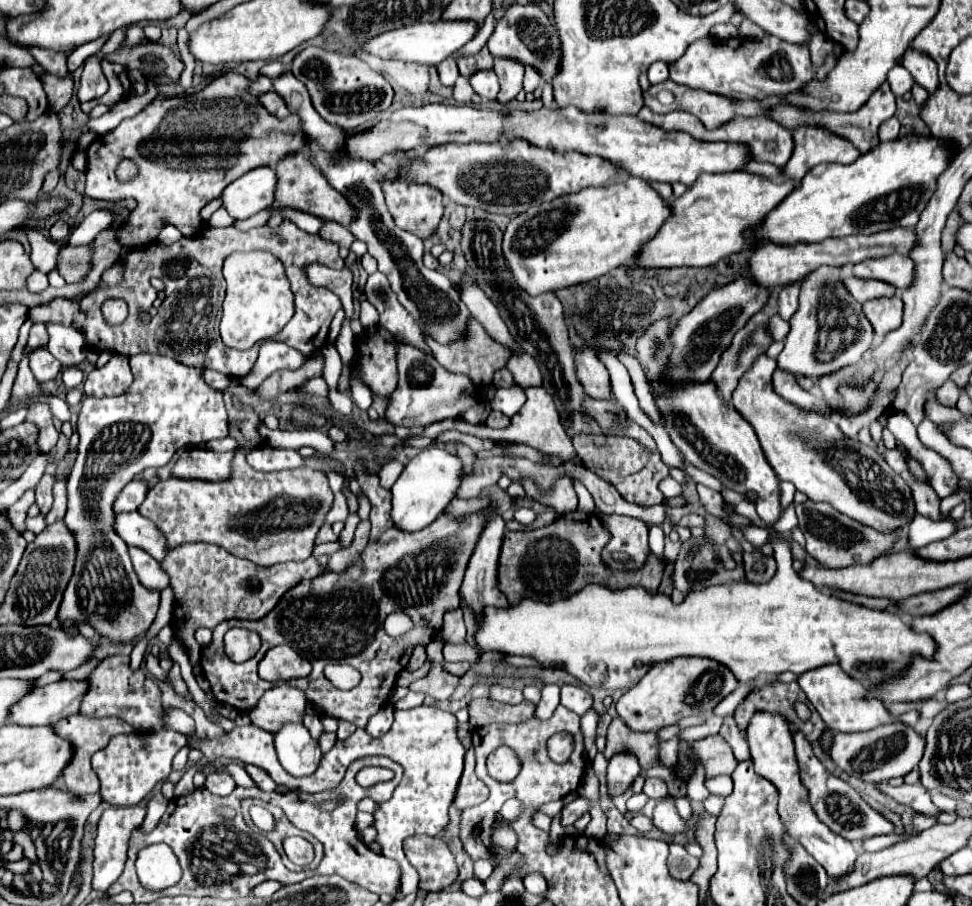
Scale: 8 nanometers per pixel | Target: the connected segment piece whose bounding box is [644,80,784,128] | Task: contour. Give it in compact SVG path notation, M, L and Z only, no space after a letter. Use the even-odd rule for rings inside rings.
M666 80L666 82L658 84L658 86L650 86L650 90L644 94L644 104L650 106L656 114L664 114L664 112L670 112L670 110L686 110L686 112L696 114L696 118L700 118L706 128L716 128L716 126L728 122L730 118L734 118L736 114L742 114L742 116L746 116L746 118L750 118L750 116L760 116L760 114L764 114L770 106L774 106L774 104L778 104L778 102L782 102L782 100L784 100L784 98L766 98L766 100L762 100L762 102L754 102L754 100L734 102L734 100L728 100L726 96L712 94L712 92L706 92L706 90L694 90L694 88L676 84L676 82L672 82L672 80ZM660 90L670 90L672 94L676 94L674 102L672 102L672 104L662 104L662 102L658 100L658 92L660 92Z

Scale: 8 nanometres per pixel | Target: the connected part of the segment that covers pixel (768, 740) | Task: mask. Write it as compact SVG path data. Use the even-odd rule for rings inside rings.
M758 710L750 718L750 724L748 724L748 730L746 730L746 738L748 738L748 744L750 744L750 756L752 756L756 772L760 776L768 778L780 792L778 812L780 812L782 822L788 828L788 834L794 840L798 840L816 858L816 862L820 862L824 866L824 870L828 872L830 878L838 880L838 878L844 878L844 876L852 874L856 858L858 858L858 850L852 846L852 842L848 842L842 836L834 834L828 826L824 826L814 816L814 812L812 812L812 808L808 804L808 792L800 784L798 762L796 762L796 756L794 756L794 742L792 742L792 734L790 734L788 722L782 720L780 714Z

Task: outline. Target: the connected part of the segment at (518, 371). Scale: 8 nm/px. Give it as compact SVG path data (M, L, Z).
M528 354L510 358L510 360L508 360L508 368L510 368L516 384L520 384L522 388L540 386L540 382L542 382L540 368L538 368L538 364L536 364Z

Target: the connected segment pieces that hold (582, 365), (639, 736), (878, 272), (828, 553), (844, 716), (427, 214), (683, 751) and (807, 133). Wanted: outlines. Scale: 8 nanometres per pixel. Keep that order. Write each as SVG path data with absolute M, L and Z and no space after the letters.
M576 350L576 374L578 380L582 380L582 386L586 394L590 394L596 400L610 400L614 402L614 392L610 384L608 368L598 360L598 356L592 350Z
M614 718L608 726L604 758L610 760L614 754L630 752L638 758L642 770L664 766L660 760L660 740L654 732L632 732L626 730L620 718Z
M890 254L886 258L868 258L852 266L852 274L858 278L874 278L882 282L890 282L898 290L910 286L912 278L912 260L902 254Z
M812 500L798 504L796 514L798 514L798 528L804 532L804 538L806 538L808 554L826 568L842 568L842 566L872 562L874 558L886 554L888 548L898 538L898 532L878 534L876 530L870 530L868 526L862 526L862 524L838 514L832 506L812 502Z
M822 666L818 670L808 670L806 674L798 676L798 684L804 690L804 694L808 696L808 700L812 702L812 706L818 710L818 714L822 716L824 724L834 730L834 732L864 732L882 724L890 724L890 722L906 722L906 724L914 724L918 722L920 712L918 710L910 710L908 714L902 714L898 718L892 718L882 702L878 702L876 698L872 698L868 694L868 690L858 684L854 678L850 678L840 666Z
M386 182L382 190L386 206L400 228L420 238L436 232L444 212L442 194L438 190L430 186L406 186L406 182Z
M720 734L702 738L696 742L680 740L678 754L690 758L692 766L702 766L706 772L706 778L714 778L718 774L730 776L738 764L738 760L732 754L732 748Z
M798 126L794 128L794 152L788 164L782 168L782 174L788 180L800 182L800 178L814 166L822 162L850 164L860 152L844 138L830 134L822 128L814 126Z

